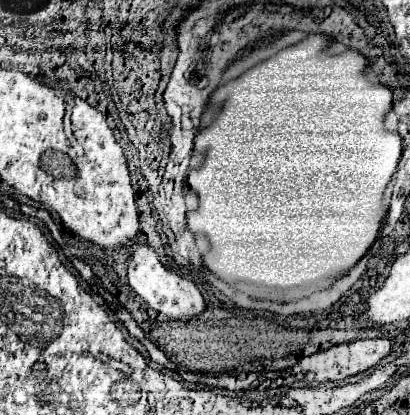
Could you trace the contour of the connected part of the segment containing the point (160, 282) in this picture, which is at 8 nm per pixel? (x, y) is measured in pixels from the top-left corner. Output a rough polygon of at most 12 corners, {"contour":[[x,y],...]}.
{"contour":[[134,246],[128,282],[166,318],[206,312],[188,278],[170,272],[156,252]]}

